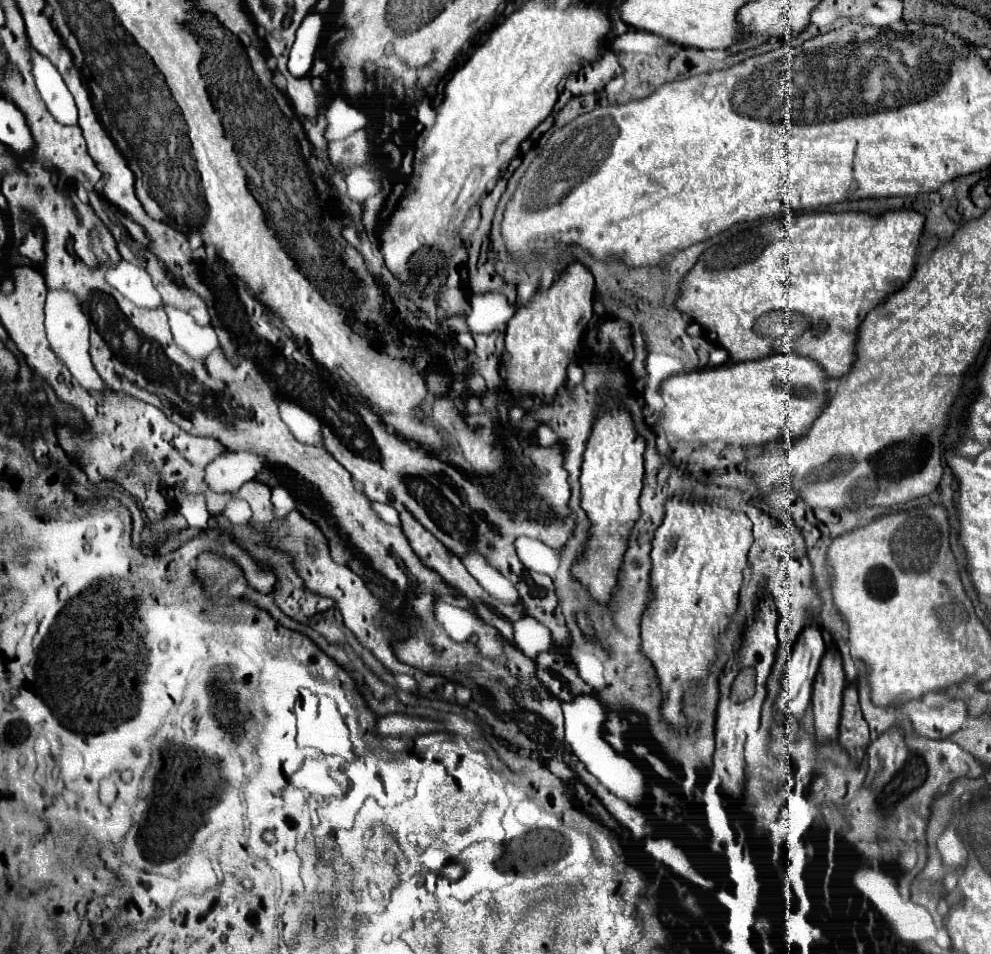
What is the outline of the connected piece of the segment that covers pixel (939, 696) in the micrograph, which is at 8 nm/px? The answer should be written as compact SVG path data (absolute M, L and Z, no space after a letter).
M944 692L924 694L916 702L908 702L902 708L910 722L912 730L920 738L944 740L966 722L966 704L960 700L946 698Z

